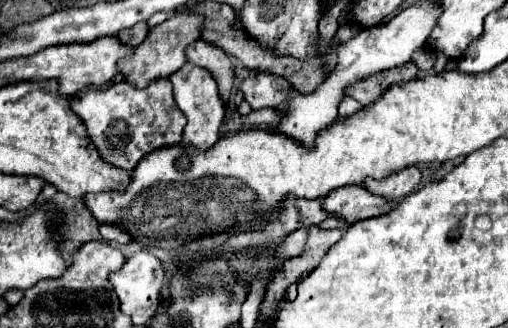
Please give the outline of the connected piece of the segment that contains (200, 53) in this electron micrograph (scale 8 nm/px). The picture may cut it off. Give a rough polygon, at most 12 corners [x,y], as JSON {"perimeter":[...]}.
{"perimeter":[[208,42],[186,48],[188,62],[206,68],[218,82],[224,104],[230,100],[234,72],[224,50]]}

